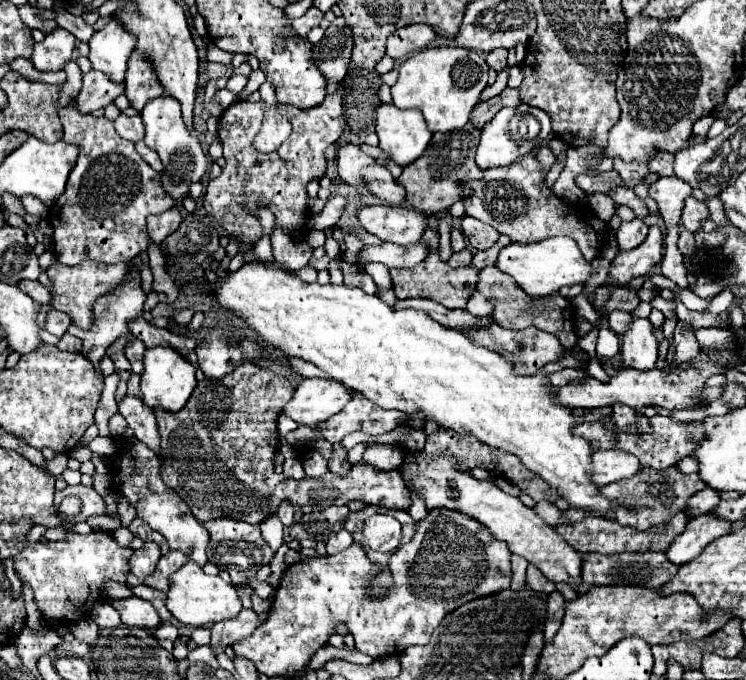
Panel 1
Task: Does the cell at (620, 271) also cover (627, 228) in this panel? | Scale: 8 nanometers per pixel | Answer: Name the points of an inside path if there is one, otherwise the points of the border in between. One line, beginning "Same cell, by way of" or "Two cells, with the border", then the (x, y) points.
Two cells, with the border (619, 250), (631, 251), (632, 249), (638, 247), (638, 245), (641, 245), (644, 242), (644, 239), (646, 239), (646, 237), (648, 236), (649, 228)

